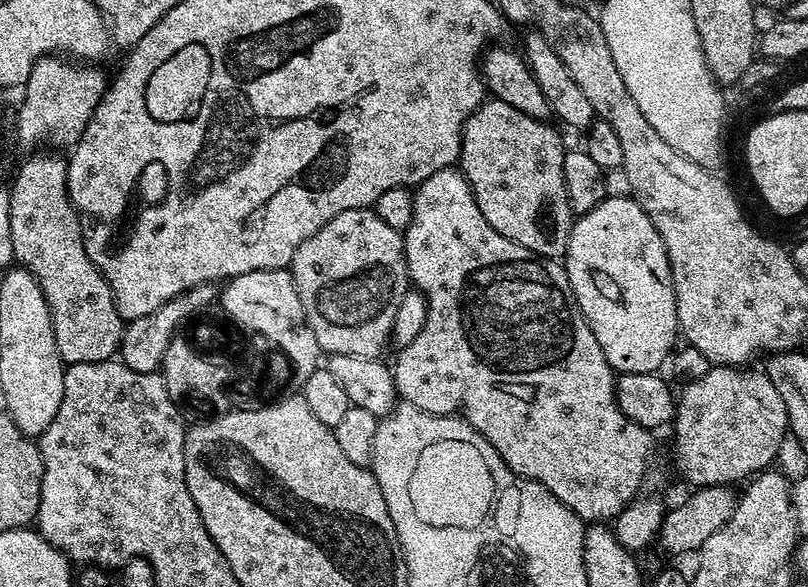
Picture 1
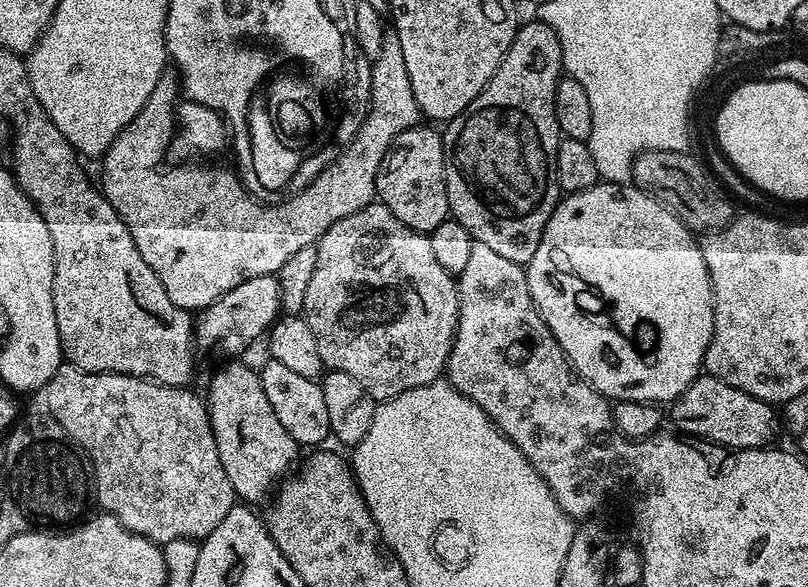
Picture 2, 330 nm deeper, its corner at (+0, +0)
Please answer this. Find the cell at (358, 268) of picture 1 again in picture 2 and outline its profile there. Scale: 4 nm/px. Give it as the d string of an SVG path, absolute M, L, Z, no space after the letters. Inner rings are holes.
M373 202L334 222L315 249L314 275L306 286L302 316L314 334L325 369L350 374L377 402L441 379L460 321L460 290L457 277L442 270L434 258L428 235L407 228L385 204Z

